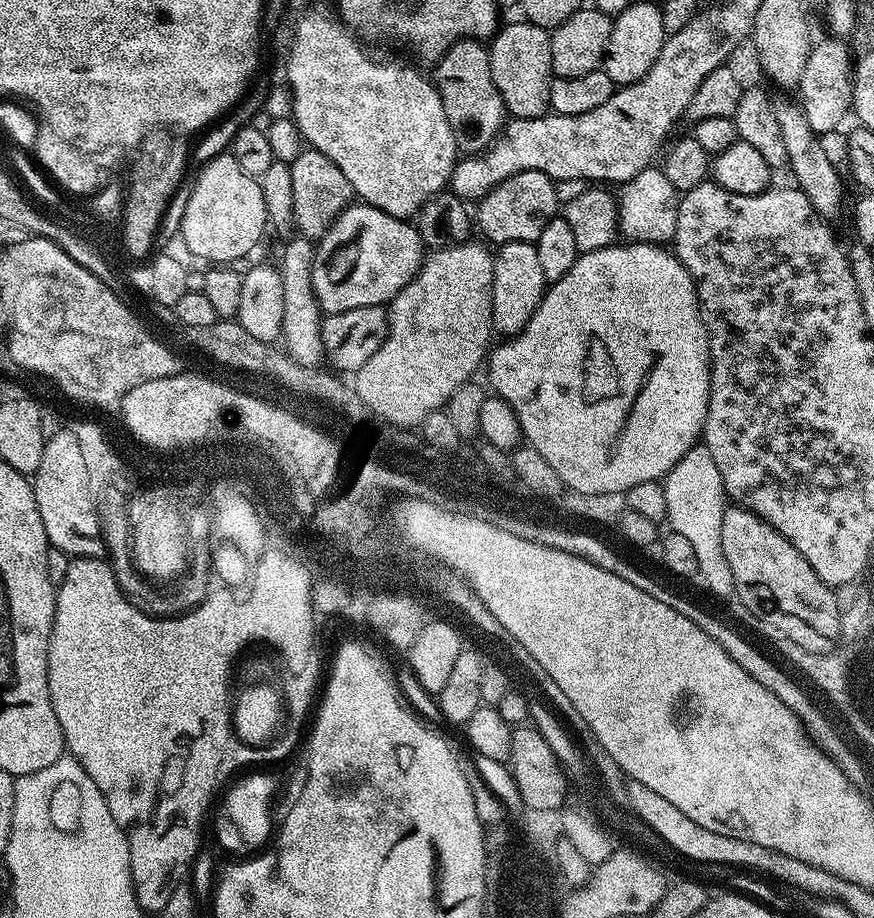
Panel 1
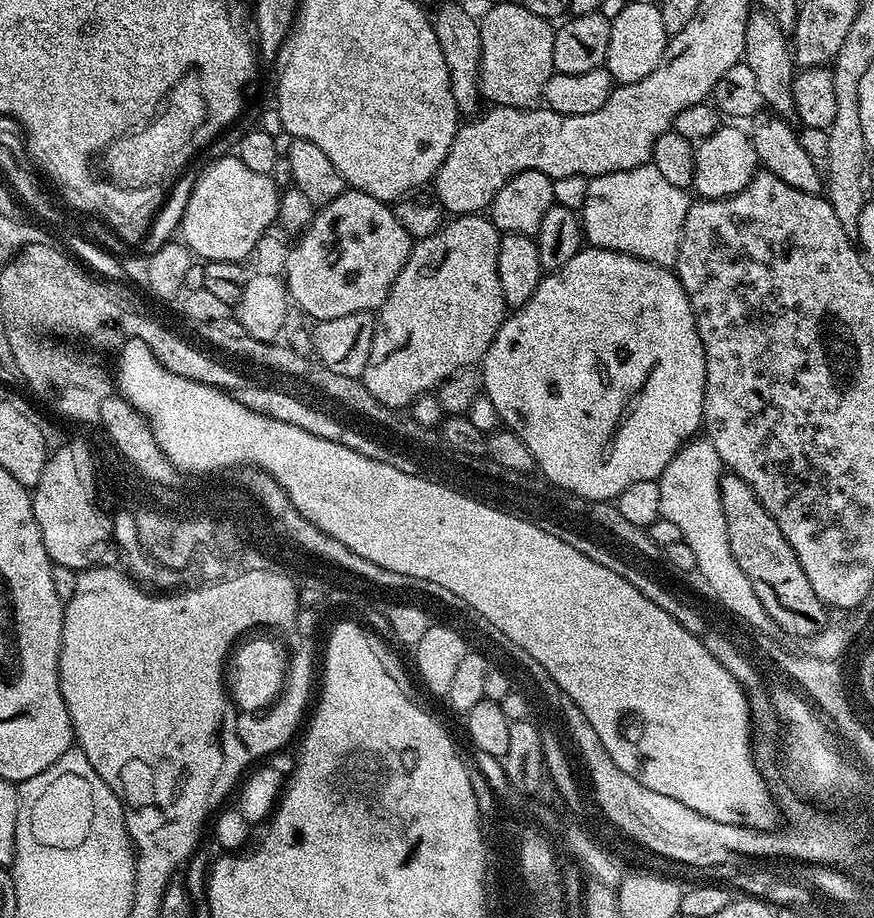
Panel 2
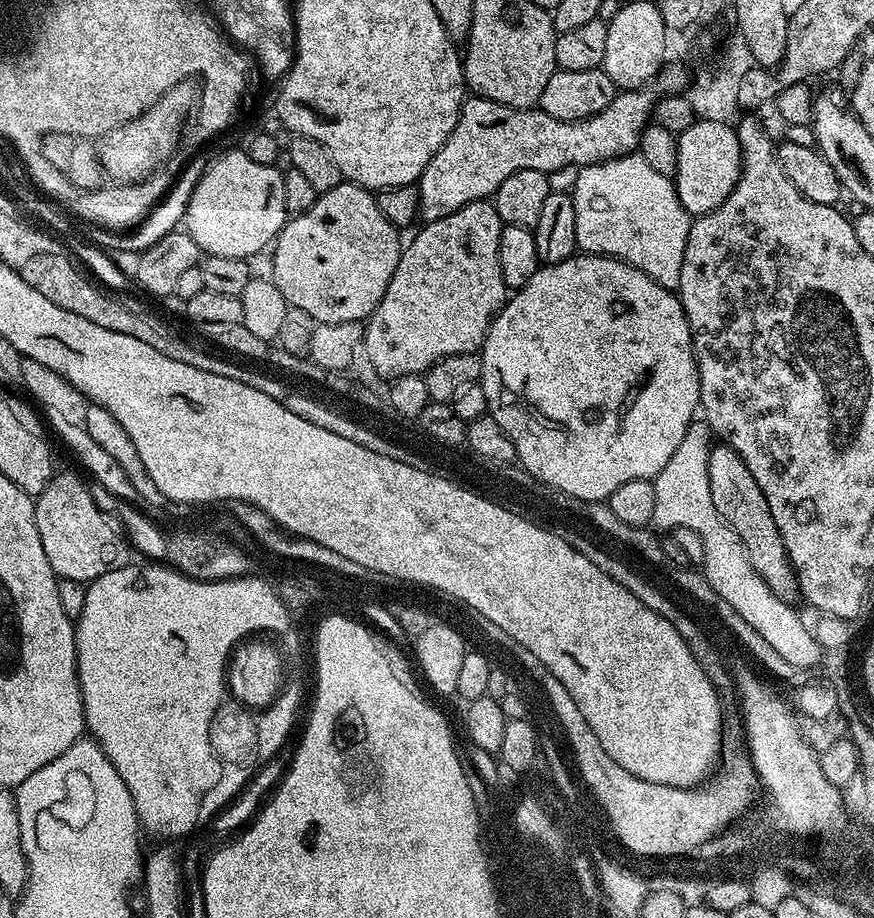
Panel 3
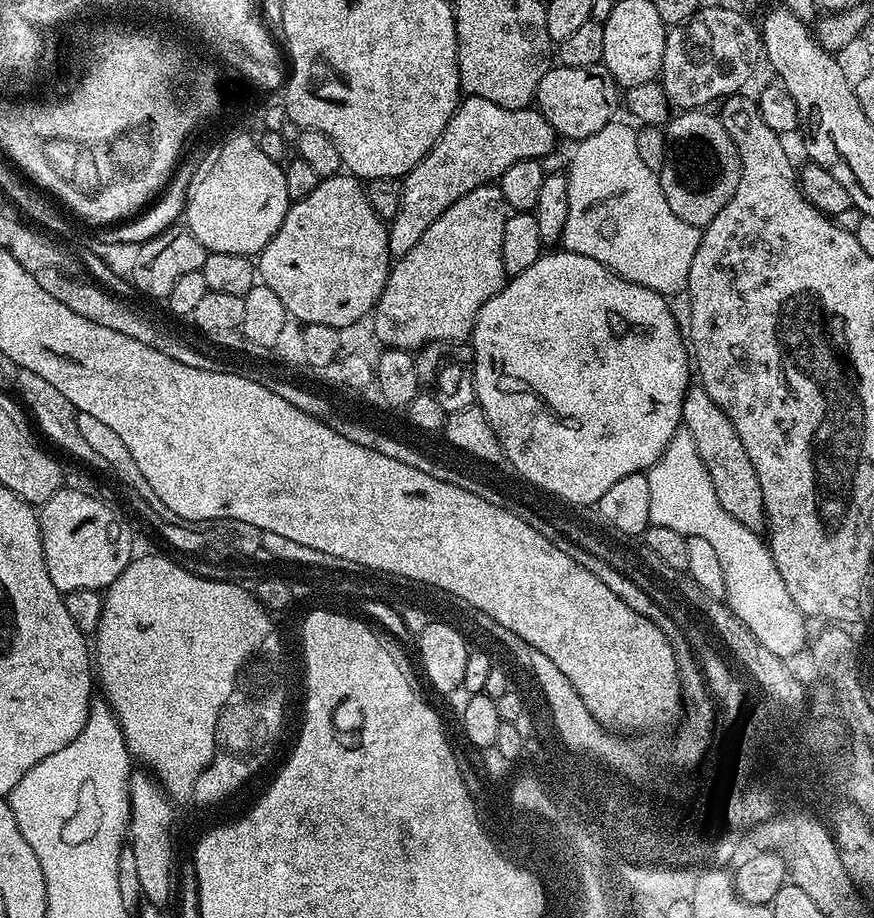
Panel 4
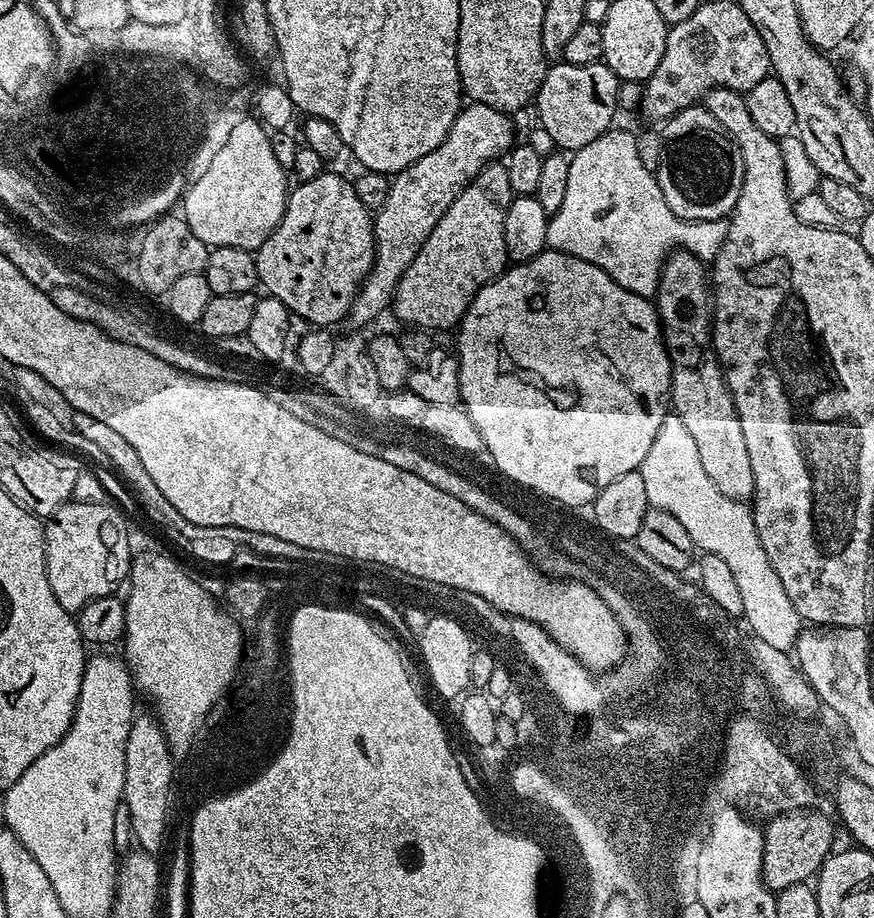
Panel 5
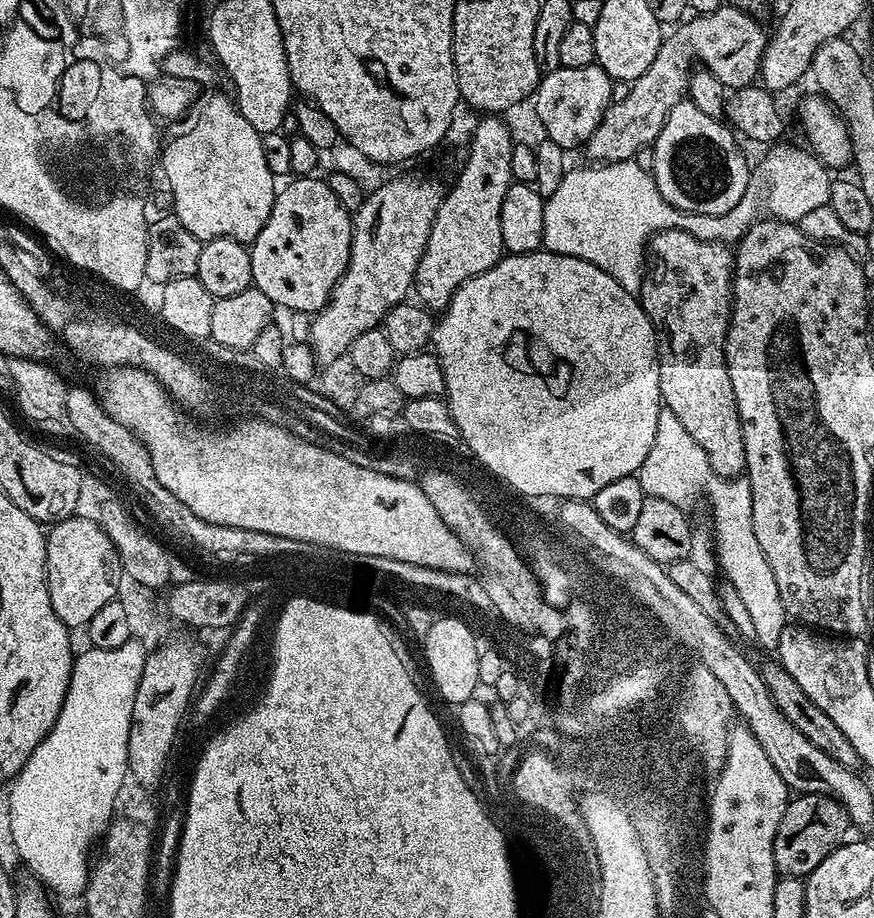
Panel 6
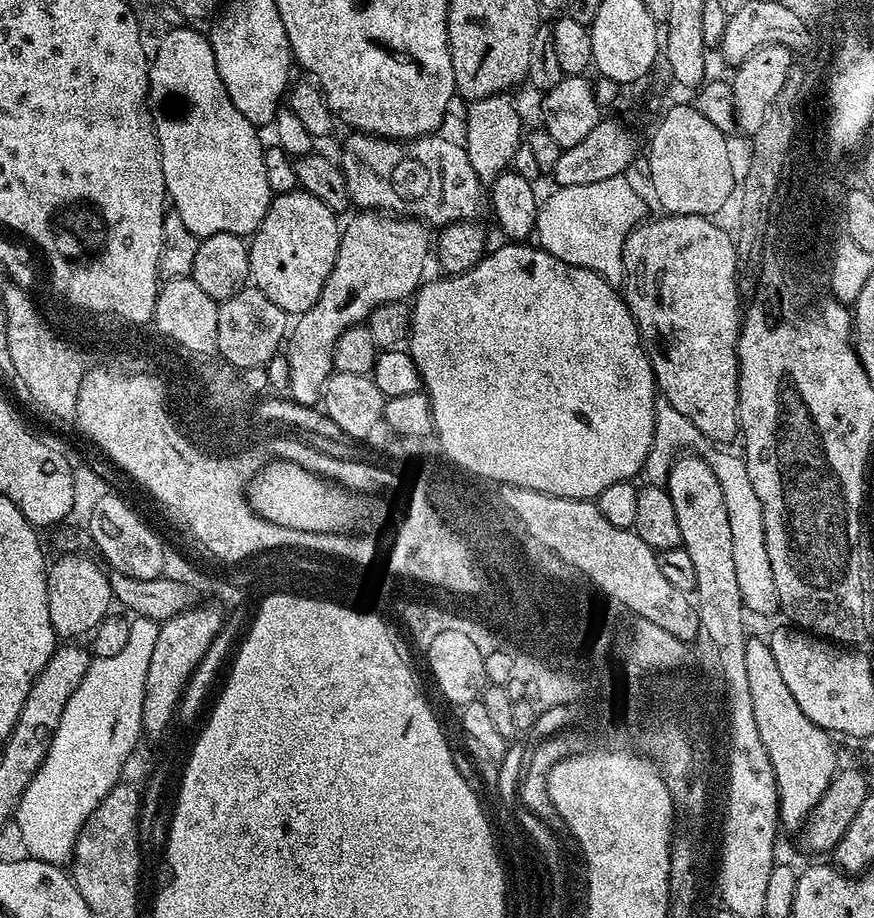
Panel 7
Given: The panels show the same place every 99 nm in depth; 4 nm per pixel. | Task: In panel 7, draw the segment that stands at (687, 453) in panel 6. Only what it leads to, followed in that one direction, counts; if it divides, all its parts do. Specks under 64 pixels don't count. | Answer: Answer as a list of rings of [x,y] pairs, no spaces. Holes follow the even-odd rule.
[[[660,398],[656,402],[654,414],[654,438],[652,448],[642,469],[647,483],[660,486],[668,479],[668,472],[678,450],[691,450],[700,456],[714,470],[714,478],[718,478],[718,485],[725,496],[726,510],[729,514],[730,531],[734,546],[734,565],[737,571],[738,588],[741,591],[741,602],[749,613],[757,612],[758,615],[771,617],[780,612],[780,599],[778,586],[774,586],[774,570],[770,570],[770,554],[766,554],[766,534],[762,522],[762,502],[758,502],[758,494],[754,494],[754,486],[750,486],[750,474],[743,455],[732,452],[723,452],[723,447],[717,446],[707,436],[685,418],[678,414],[670,402]]]

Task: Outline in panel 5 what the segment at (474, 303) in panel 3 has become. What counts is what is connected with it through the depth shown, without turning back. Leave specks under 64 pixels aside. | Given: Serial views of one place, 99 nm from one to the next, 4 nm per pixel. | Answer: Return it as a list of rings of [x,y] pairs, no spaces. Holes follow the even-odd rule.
[[[493,162],[486,164],[470,186],[454,198],[450,210],[438,218],[438,226],[422,242],[422,250],[418,250],[414,262],[406,266],[406,274],[402,274],[392,297],[391,311],[396,311],[397,318],[408,324],[404,326],[421,330],[455,329],[478,290],[505,271],[509,259],[504,219],[513,195],[503,163]]]

